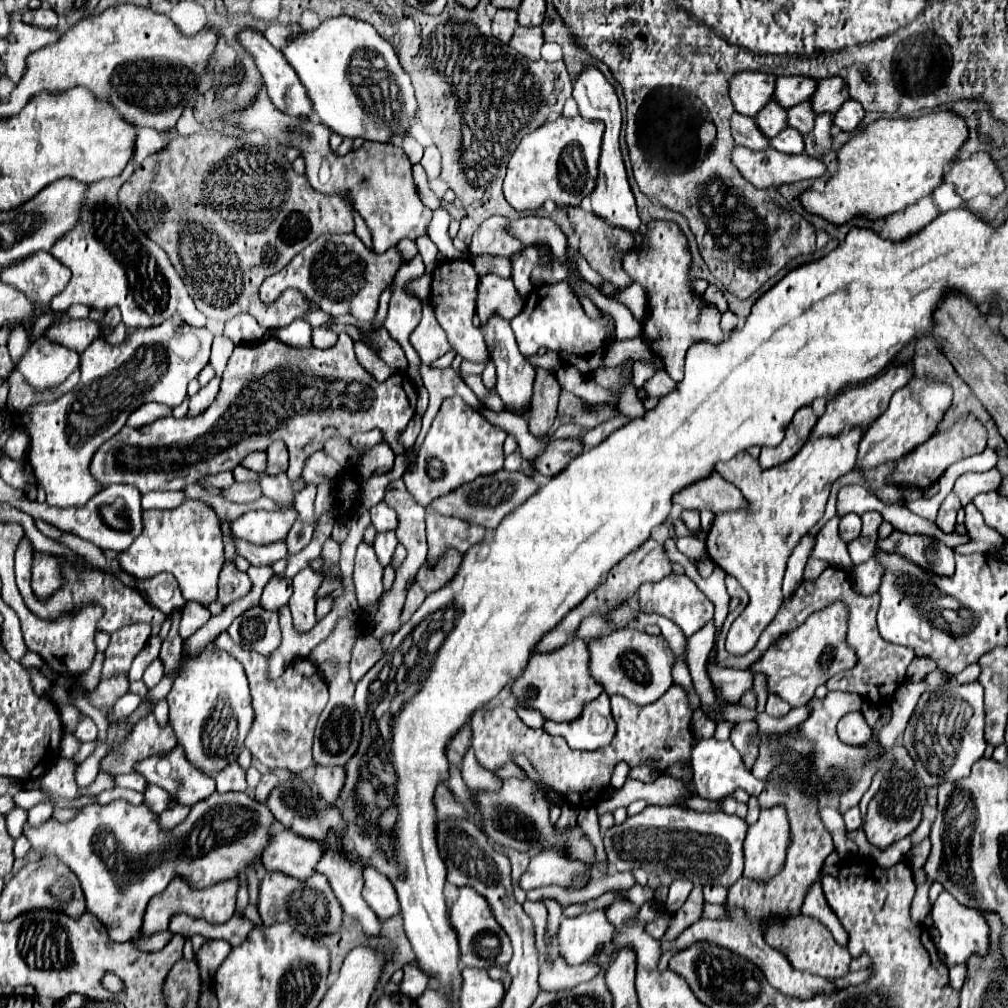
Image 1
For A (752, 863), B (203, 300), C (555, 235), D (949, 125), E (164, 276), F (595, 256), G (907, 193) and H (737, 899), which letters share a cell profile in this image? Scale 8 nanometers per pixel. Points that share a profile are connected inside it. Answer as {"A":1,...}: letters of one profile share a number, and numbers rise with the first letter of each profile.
{"A":1,"B":2,"C":3,"D":4,"E":5,"F":6,"G":4,"H":7}

